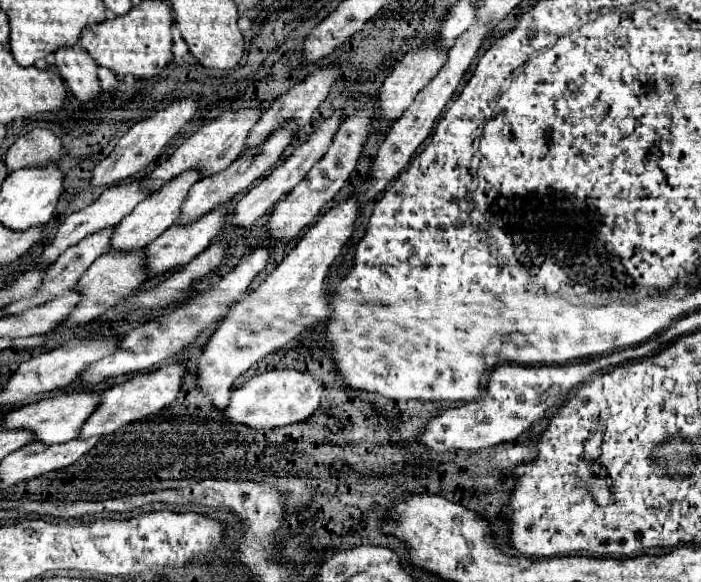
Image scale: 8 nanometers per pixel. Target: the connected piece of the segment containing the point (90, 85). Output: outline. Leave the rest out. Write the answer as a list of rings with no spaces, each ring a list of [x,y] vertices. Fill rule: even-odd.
[[[77,44],[63,46],[55,50],[55,66],[59,68],[61,78],[67,82],[69,90],[79,100],[91,100],[99,92],[97,80],[97,62]]]

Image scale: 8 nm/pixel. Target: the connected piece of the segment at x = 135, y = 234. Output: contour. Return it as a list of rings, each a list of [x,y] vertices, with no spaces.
[[[187,170],[183,174],[179,174],[177,178],[171,178],[161,190],[157,190],[155,194],[147,196],[143,202],[139,202],[139,206],[135,206],[135,210],[131,214],[127,214],[127,218],[123,218],[123,222],[119,222],[119,226],[115,228],[113,236],[111,236],[111,250],[133,250],[133,248],[143,248],[149,242],[153,242],[159,234],[163,234],[163,230],[167,230],[181,214],[181,206],[191,190],[191,186],[197,182],[199,172],[195,170]]]

